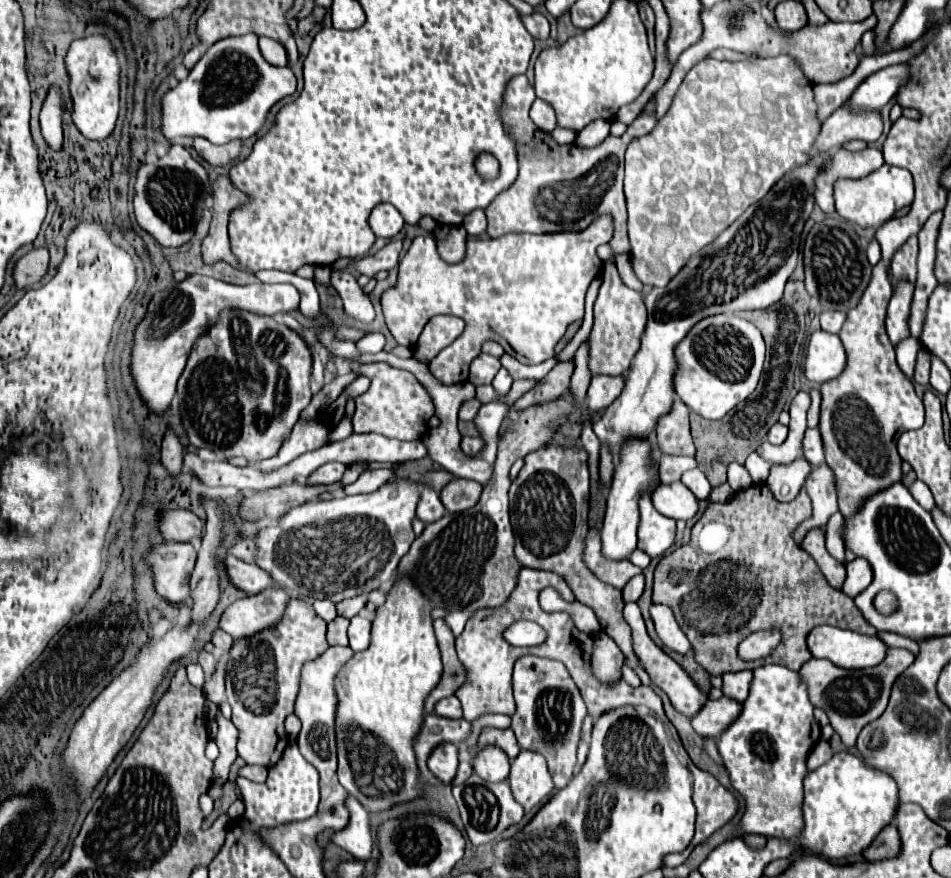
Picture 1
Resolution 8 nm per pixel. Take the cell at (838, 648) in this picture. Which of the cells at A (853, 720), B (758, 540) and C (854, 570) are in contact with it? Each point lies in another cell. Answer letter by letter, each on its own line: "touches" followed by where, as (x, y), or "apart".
A: touches (851, 669)
B: touches (835, 627)
C: apart

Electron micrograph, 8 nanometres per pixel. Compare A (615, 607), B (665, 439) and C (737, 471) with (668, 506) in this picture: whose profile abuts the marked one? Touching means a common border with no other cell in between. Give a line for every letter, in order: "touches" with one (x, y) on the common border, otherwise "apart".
A: apart
B: apart
C: apart

